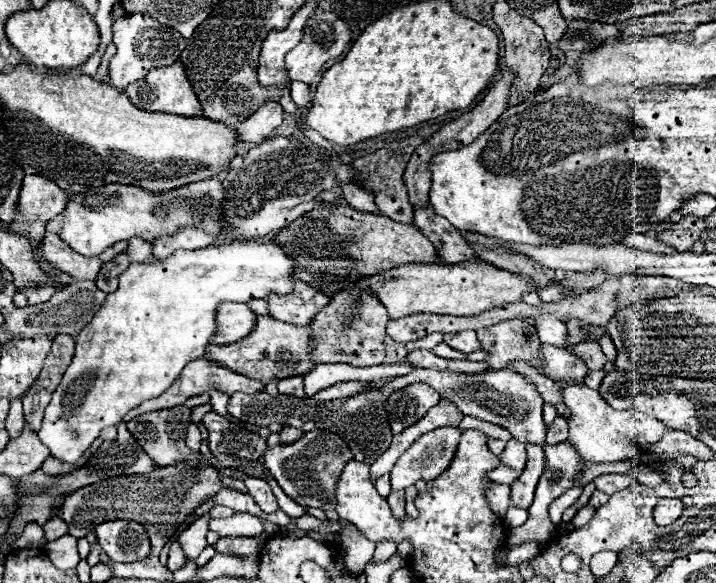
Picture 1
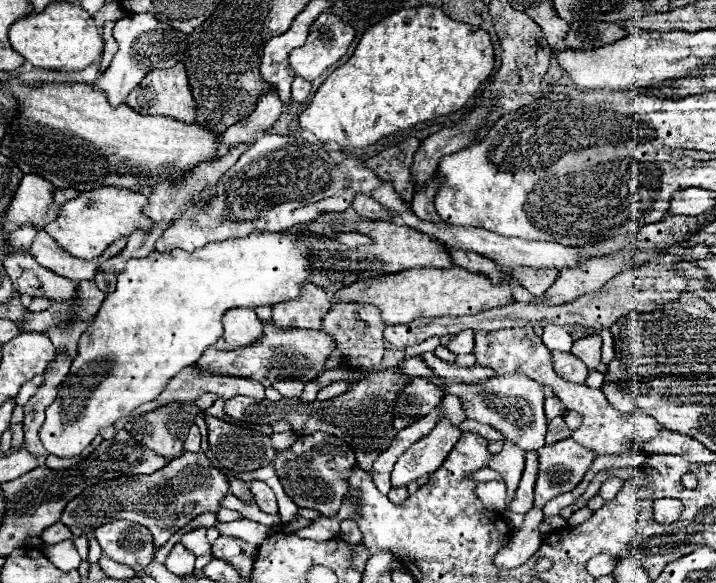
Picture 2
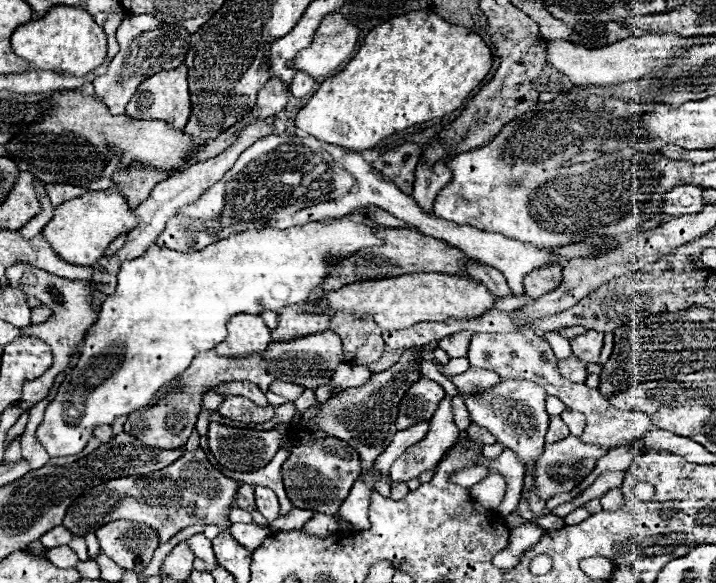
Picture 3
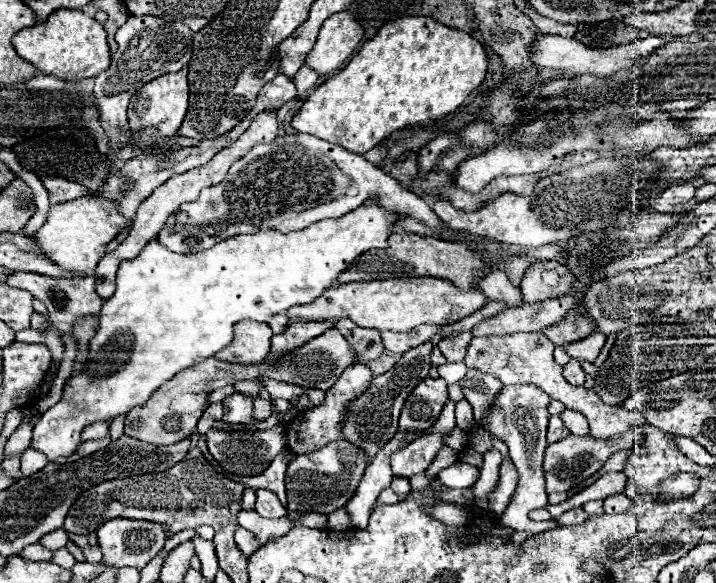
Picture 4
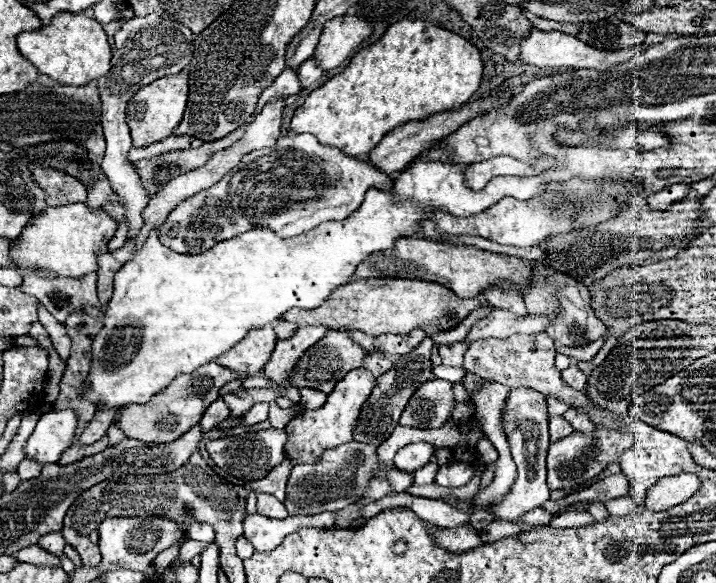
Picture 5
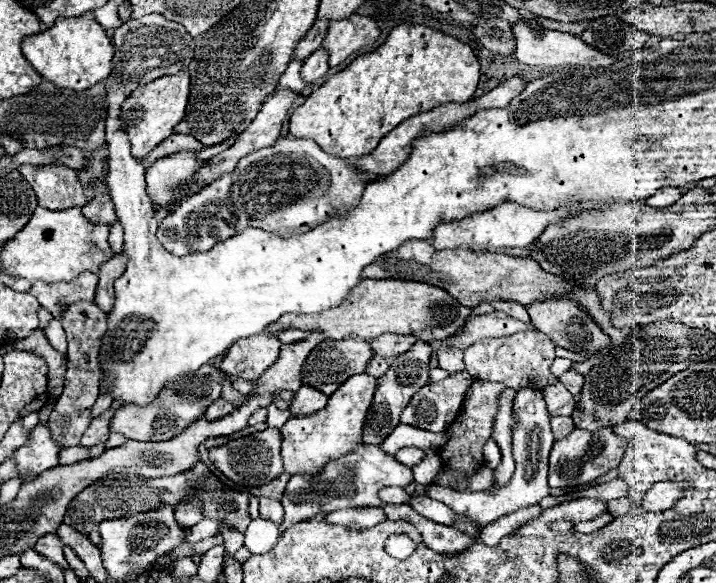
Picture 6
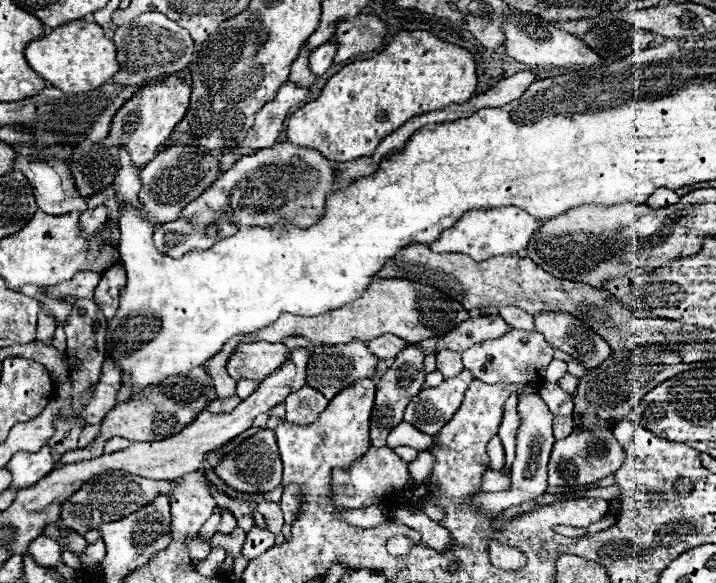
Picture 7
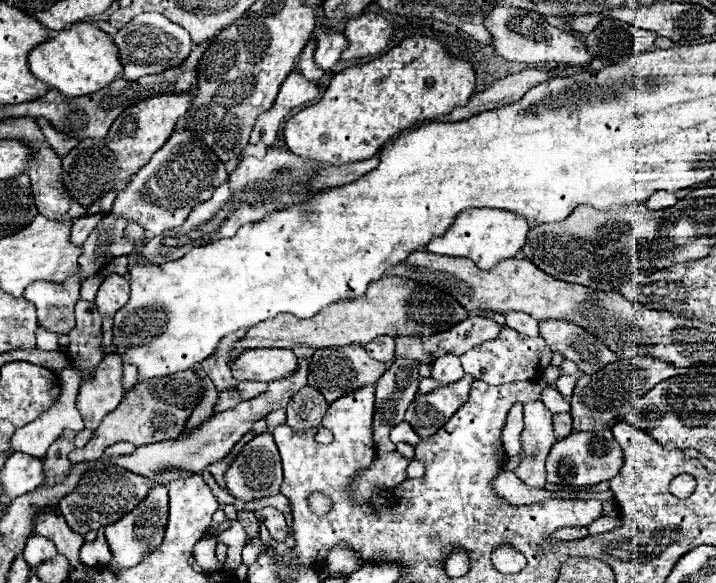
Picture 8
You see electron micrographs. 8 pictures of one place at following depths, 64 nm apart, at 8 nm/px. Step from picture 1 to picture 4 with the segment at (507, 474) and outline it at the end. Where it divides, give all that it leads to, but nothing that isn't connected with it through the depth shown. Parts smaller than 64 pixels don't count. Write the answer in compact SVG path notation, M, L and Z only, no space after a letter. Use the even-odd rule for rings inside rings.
M452 464L438 474L438 480L448 488L470 488L480 476L480 468L470 464Z

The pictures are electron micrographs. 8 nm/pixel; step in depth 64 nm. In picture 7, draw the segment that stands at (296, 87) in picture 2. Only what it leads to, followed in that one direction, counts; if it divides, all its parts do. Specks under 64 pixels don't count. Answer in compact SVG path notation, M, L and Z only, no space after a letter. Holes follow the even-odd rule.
M326 42L326 44L318 46L316 50L312 50L312 54L310 54L310 64L308 64L310 72L312 72L316 78L322 76L322 74L332 66L334 54L336 54L334 42Z

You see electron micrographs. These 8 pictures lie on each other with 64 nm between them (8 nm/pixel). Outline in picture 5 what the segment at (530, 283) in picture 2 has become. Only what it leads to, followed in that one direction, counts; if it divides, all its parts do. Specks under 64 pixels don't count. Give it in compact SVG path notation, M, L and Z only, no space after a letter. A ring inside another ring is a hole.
M408 236L408 238L396 238L392 250L380 250L364 258L364 262L360 262L360 266L352 274L352 280L360 280L360 278L430 280L444 284L446 288L454 290L460 298L474 298L480 296L486 286L492 286L492 282L498 282L500 278L510 280L522 292L530 284L530 274L532 274L532 262L524 262L522 258L516 256L494 254L466 244L456 246L456 244L442 244L436 240ZM544 262L534 264L532 284L524 290L524 302L530 314L552 314L552 322L546 326L546 334L554 340L556 346L584 346L596 338L604 338L606 326L594 316L590 308L590 292L588 286L576 282L574 278L562 274L560 270L552 270Z

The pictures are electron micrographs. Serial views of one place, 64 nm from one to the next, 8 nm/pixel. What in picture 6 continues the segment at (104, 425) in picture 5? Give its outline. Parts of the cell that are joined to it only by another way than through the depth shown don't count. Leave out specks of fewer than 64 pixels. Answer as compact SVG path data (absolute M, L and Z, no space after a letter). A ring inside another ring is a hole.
M114 402L104 414L100 414L100 418L94 418L92 424L88 426L88 430L84 432L82 440L80 440L80 446L94 446L94 444L100 444L100 442L106 442L108 440L108 434L110 434L110 420L112 420L112 414L118 410L122 402Z

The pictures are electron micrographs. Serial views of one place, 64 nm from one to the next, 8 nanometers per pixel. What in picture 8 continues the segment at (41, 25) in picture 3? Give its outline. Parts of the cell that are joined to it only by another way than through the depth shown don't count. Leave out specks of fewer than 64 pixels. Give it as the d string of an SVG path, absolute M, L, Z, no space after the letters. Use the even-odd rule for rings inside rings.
M76 22L70 28L60 30L54 38L34 46L34 50L28 54L28 64L38 80L46 82L50 88L60 90L68 98L98 92L122 74L116 44L106 32L88 22Z

